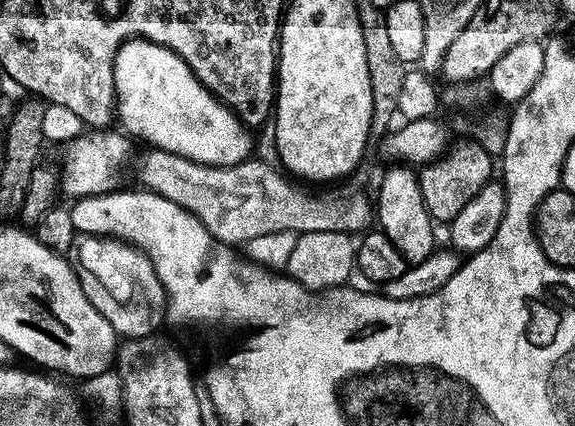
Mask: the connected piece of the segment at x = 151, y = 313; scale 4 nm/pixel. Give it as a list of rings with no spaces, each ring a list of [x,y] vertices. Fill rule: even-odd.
[[[109,235],[73,236],[69,254],[72,266],[84,289],[84,297],[92,301],[96,313],[108,321],[123,340],[140,339],[157,332],[166,317],[166,290],[154,268],[154,262],[129,241]]]

